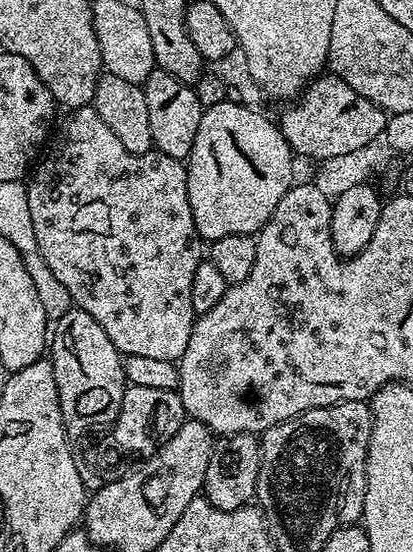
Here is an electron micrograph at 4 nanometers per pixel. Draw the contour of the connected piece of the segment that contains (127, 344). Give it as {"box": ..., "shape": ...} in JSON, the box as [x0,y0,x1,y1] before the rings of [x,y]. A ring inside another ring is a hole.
{"box":[27,105,203,362],"shape":[[[84,105],[81,109],[72,110],[68,116],[65,126],[57,133],[57,142],[54,143],[53,150],[46,155],[45,162],[41,166],[38,164],[32,170],[27,181],[29,186],[27,204],[31,211],[31,227],[35,227],[35,243],[39,243],[39,255],[43,255],[43,260],[47,263],[47,267],[51,267],[55,279],[59,279],[59,283],[67,287],[74,306],[87,311],[87,315],[91,315],[91,319],[95,319],[95,323],[99,323],[99,327],[107,331],[107,339],[115,343],[115,347],[122,355],[125,357],[144,355],[150,359],[180,362],[183,351],[187,351],[187,339],[191,339],[195,320],[191,307],[191,279],[195,279],[195,267],[199,267],[203,259],[203,242],[201,236],[197,234],[195,219],[191,215],[191,203],[187,199],[185,165],[171,159],[171,155],[163,155],[156,151],[147,153],[127,151],[127,147],[119,143],[115,131],[111,131],[111,127],[107,127],[107,123],[99,119],[92,105]]]}

